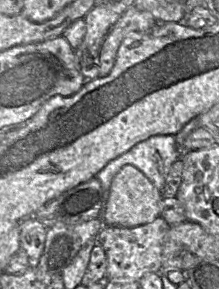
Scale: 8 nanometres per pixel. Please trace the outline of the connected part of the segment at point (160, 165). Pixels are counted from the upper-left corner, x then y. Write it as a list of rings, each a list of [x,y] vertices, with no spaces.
[[[196,117],[187,122],[183,126],[183,128],[175,134],[175,136],[171,134],[151,136],[150,138],[136,144],[124,154],[111,160],[96,175],[101,183],[102,190],[105,194],[105,203],[109,195],[109,190],[113,178],[118,173],[118,171],[127,164],[133,165],[138,168],[159,191],[162,191],[165,186],[166,176],[172,164],[176,160],[178,160],[180,156],[183,156],[189,151],[183,146],[185,139],[192,131],[194,131],[198,127],[200,127],[200,125],[198,117]]]

